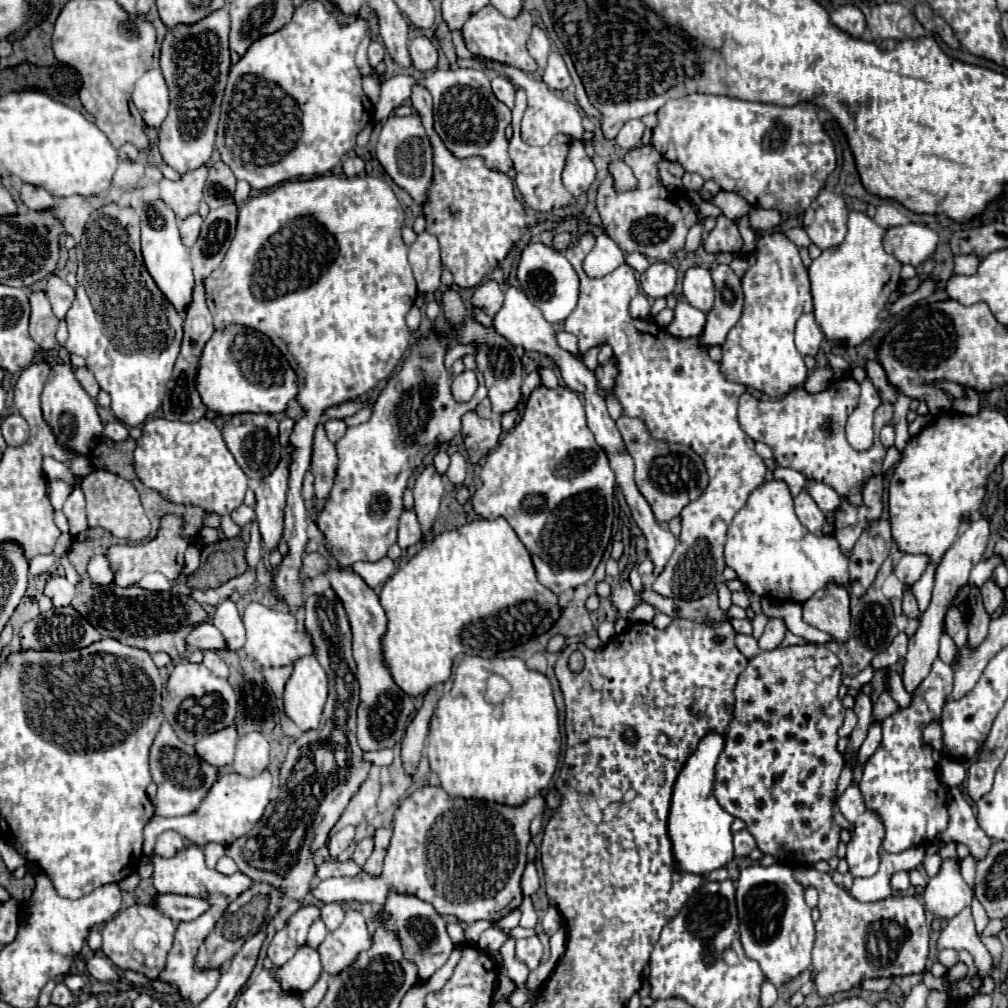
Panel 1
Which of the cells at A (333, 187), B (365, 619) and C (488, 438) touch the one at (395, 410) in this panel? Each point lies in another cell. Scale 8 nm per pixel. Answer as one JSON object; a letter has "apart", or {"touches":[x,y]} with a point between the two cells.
{"A":{"touches":[401,360]},"B":{"touches":[340,568]},"C":{"touches":[461,418]}}

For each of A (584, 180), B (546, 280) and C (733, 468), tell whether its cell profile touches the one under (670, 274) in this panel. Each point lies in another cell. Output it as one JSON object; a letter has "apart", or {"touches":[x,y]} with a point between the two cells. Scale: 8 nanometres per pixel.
{"A":"apart","B":"apart","C":{"touches":[638,281]}}

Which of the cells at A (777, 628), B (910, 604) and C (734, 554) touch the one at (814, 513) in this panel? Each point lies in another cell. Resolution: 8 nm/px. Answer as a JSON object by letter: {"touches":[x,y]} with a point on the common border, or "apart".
{"A":"apart","B":"apart","C":{"touches":[801,522]}}

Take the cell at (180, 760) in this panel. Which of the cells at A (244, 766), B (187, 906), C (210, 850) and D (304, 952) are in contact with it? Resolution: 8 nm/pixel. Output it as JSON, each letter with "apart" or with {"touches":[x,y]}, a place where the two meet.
{"A":"apart","B":"apart","C":"apart","D":"apart"}

